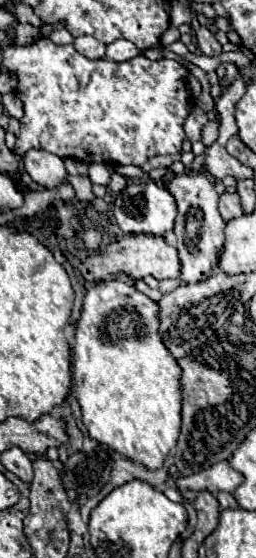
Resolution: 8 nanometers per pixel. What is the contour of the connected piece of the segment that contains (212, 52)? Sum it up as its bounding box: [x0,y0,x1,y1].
[197,27,223,57]

